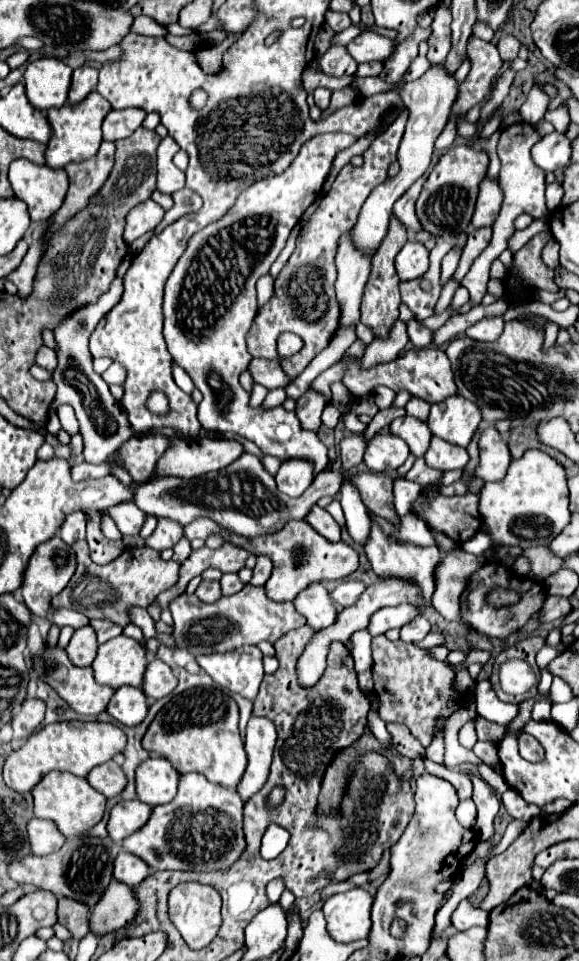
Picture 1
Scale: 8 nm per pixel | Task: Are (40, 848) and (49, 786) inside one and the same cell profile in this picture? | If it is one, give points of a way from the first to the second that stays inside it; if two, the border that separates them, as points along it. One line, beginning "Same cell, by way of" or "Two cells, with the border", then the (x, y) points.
Two cells, with the border (35, 817), (53, 821), (57, 825), (57, 828), (59, 828), (59, 832), (61, 832), (61, 834), (65, 836), (66, 839)

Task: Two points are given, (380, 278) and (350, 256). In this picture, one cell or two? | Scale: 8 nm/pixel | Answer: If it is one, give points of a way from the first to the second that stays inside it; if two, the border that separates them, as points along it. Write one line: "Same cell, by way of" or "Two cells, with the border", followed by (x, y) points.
Two cells, with the border (360, 323), (360, 309), (362, 304), (362, 297), (365, 293), (365, 286), (369, 281), (371, 271), (371, 259)

